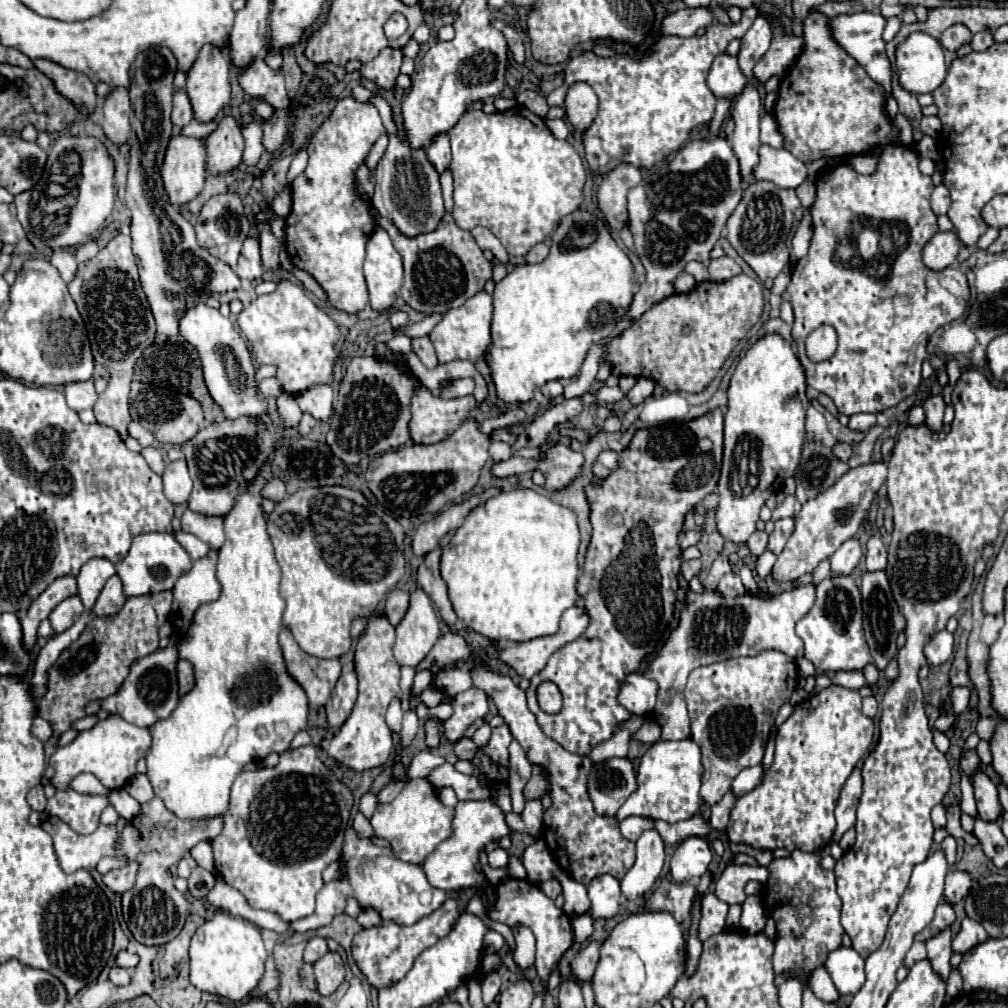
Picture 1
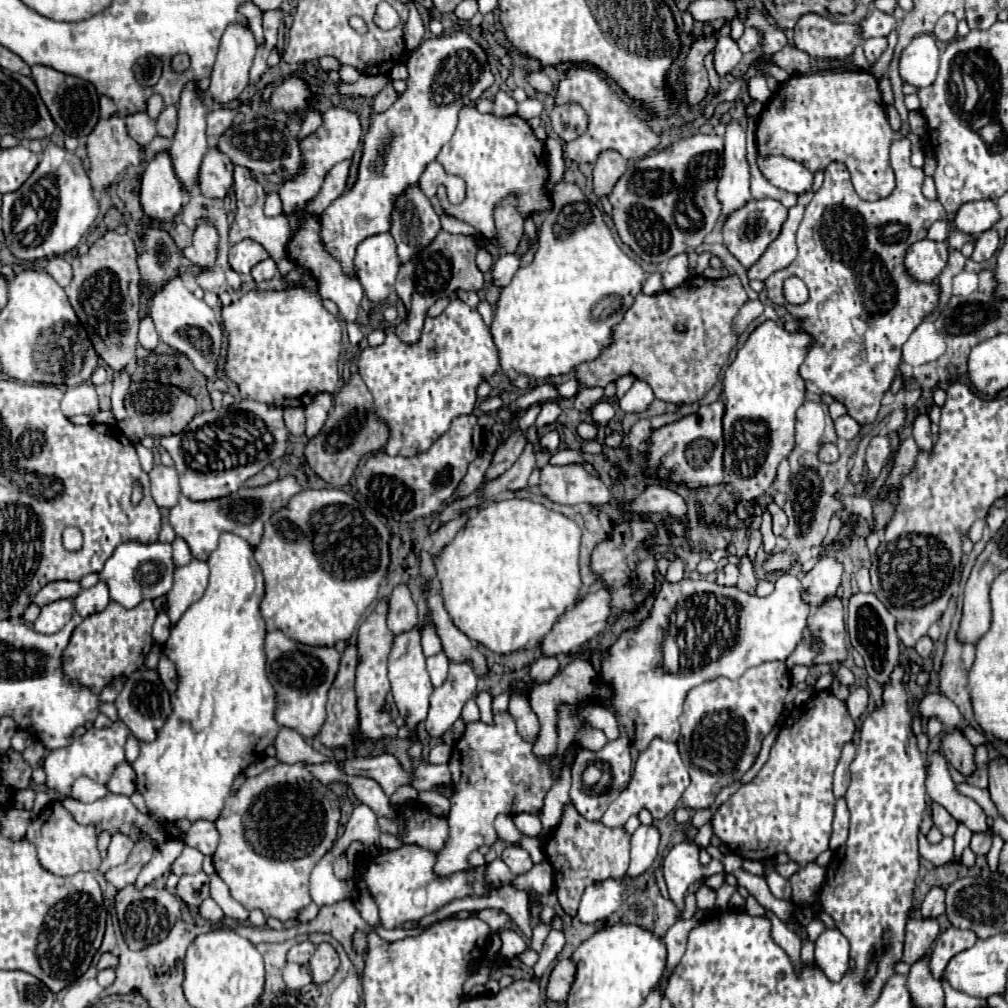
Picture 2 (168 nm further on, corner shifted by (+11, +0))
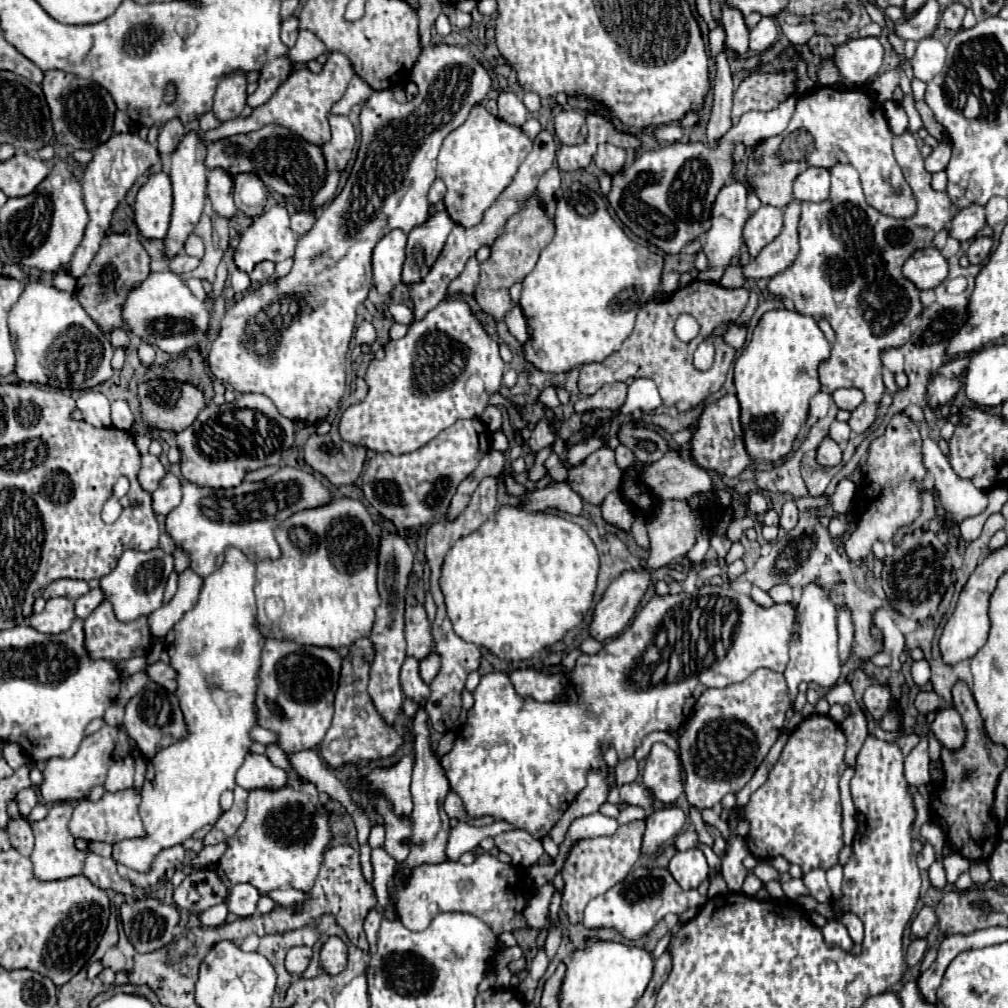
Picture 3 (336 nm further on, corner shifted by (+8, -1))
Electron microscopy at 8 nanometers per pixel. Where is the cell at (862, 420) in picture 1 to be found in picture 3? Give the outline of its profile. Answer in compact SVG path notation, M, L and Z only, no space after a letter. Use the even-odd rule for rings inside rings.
M833 421L831 429L829 429L829 437L833 441L837 441L841 447L847 443L847 439L851 437L851 429L847 423L841 423L841 421Z

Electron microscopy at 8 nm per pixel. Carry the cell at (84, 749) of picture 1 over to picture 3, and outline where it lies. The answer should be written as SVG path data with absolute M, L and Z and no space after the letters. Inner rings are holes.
M103 725L97 733L83 739L79 751L71 759L49 759L47 767L43 771L43 783L41 783L41 797L45 803L57 803L57 801L81 801L87 797L89 789L95 785L103 785L107 777L107 769L121 757L129 755L127 737L119 727Z

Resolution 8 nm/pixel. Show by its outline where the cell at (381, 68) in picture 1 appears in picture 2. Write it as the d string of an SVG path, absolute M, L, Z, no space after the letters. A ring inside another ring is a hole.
M388 84L388 86L374 98L374 110L376 110L376 112L384 112L386 108L390 108L390 106L394 104L396 98L398 98L398 94L396 94L394 86Z

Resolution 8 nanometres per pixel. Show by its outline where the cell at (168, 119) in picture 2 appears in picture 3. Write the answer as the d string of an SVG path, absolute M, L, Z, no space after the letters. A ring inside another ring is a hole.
M179 119L167 121L167 123L161 127L161 131L159 131L157 149L159 149L161 153L173 153L183 135L185 135L185 127L183 127L183 123L181 123Z

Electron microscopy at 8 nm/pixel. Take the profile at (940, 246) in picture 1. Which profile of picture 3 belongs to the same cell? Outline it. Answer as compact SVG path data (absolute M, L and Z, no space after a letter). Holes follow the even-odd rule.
M937 247L919 249L905 261L903 275L919 289L933 289L947 277L947 259Z

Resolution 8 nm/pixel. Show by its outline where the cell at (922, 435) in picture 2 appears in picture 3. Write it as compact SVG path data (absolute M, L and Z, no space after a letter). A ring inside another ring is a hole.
M933 439L923 441L923 463L933 477L935 489L939 491L941 505L945 509L943 517L949 523L957 523L965 517L979 515L987 507L987 493L979 491L971 481L957 477Z

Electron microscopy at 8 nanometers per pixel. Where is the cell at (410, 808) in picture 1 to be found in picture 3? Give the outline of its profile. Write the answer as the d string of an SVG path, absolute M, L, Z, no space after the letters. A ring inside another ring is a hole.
M459 821L457 827L453 827L449 833L449 839L445 845L445 855L447 855L447 859L457 861L465 851L473 851L481 839L495 837L495 835L499 835L503 831L511 831L511 829L515 829L515 827L507 821L497 821L489 827L475 827L465 821Z

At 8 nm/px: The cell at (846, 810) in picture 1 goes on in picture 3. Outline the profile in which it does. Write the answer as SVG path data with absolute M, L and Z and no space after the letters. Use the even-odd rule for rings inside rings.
M851 701L851 715L841 723L841 729L847 737L847 751L845 751L845 765L853 767L857 761L857 755L865 743L867 737L867 721L865 713L857 705L857 701Z

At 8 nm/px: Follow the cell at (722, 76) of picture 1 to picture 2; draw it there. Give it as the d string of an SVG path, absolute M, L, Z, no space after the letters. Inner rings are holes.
M724 22L720 28L720 38L714 48L714 66L720 76L726 76L738 62L742 60L742 52L736 40L730 38L730 22Z

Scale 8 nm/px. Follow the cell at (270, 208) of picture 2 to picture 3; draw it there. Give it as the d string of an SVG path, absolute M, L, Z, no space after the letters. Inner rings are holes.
M275 205L269 211L265 211L261 217L253 219L253 223L241 235L241 241L235 249L235 265L241 271L251 273L253 267L261 261L279 263L287 257L293 257L295 255L295 245L297 245L297 239L295 239L295 233L289 229L289 213L283 205Z

